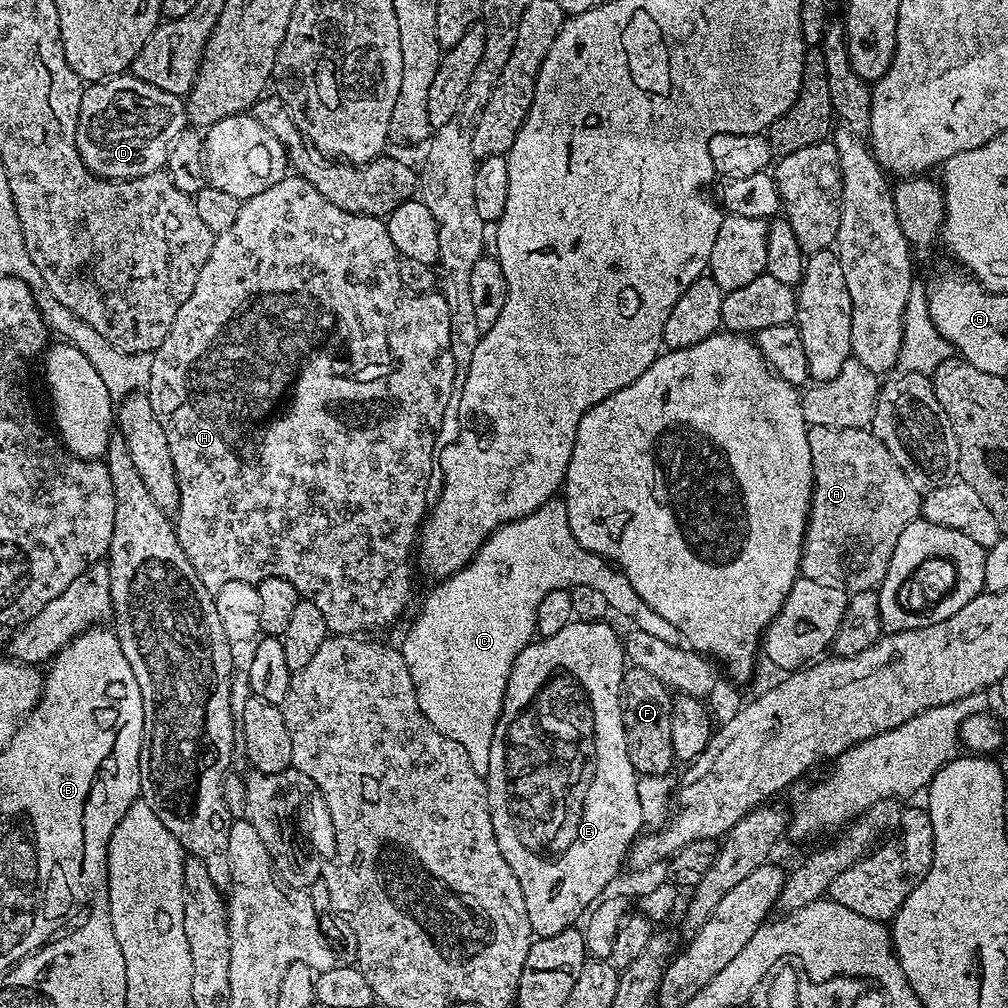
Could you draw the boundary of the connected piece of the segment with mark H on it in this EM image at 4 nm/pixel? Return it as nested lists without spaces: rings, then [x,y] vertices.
[[[289,174],[282,177],[278,182],[274,182],[274,186],[270,186],[270,190],[262,190],[262,194],[254,194],[254,198],[243,201],[238,210],[238,218],[234,218],[234,222],[230,222],[230,227],[226,230],[215,233],[210,258],[206,258],[206,266],[202,266],[190,298],[182,302],[182,310],[178,310],[174,326],[170,326],[170,334],[166,334],[162,346],[158,346],[152,356],[153,366],[146,391],[150,398],[150,406],[154,406],[154,414],[158,414],[158,423],[162,425],[162,430],[166,430],[166,442],[170,442],[170,458],[174,458],[174,470],[180,491],[180,507],[174,513],[176,537],[186,558],[190,558],[190,566],[194,566],[198,578],[202,578],[205,586],[215,590],[226,586],[226,582],[250,582],[258,585],[271,576],[286,578],[286,582],[297,588],[303,599],[314,602],[314,606],[322,610],[322,618],[326,618],[329,633],[342,636],[372,634],[368,632],[394,623],[403,614],[404,607],[412,596],[412,568],[408,563],[411,560],[413,563],[420,525],[423,524],[430,508],[428,483],[432,480],[432,472],[434,476],[434,457],[438,452],[436,431],[444,420],[444,411],[447,410],[448,403],[451,400],[453,403],[458,377],[454,366],[454,354],[450,354],[450,306],[446,306],[446,298],[439,290],[408,292],[406,286],[402,286],[402,278],[398,278],[398,253],[394,242],[390,242],[387,223],[379,216],[363,216],[334,206],[334,202],[322,198],[322,194],[318,194],[318,190],[314,190],[314,186],[310,186],[310,182],[306,182],[300,176]]]

